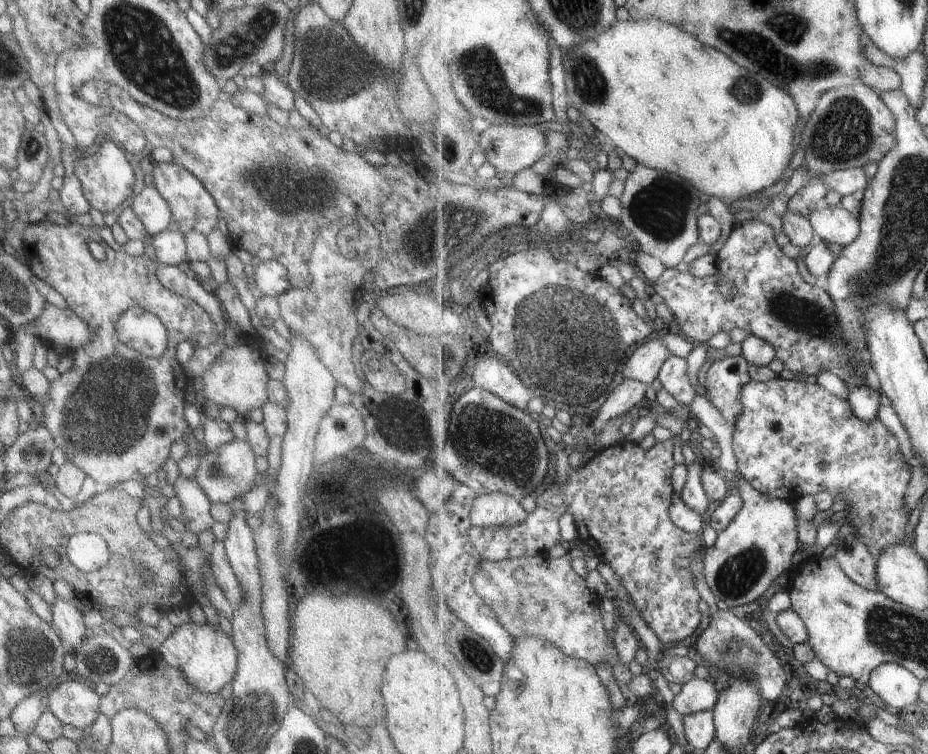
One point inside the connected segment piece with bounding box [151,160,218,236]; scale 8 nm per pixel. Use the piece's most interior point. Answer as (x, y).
(191, 206)

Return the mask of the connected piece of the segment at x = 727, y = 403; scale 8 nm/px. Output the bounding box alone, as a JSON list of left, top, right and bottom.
[705,354,752,432]

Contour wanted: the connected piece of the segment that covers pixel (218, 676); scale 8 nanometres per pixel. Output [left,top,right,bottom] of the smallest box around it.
[153,620,236,694]

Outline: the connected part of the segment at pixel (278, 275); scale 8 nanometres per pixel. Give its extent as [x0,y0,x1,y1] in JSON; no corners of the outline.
[253,258,290,296]

